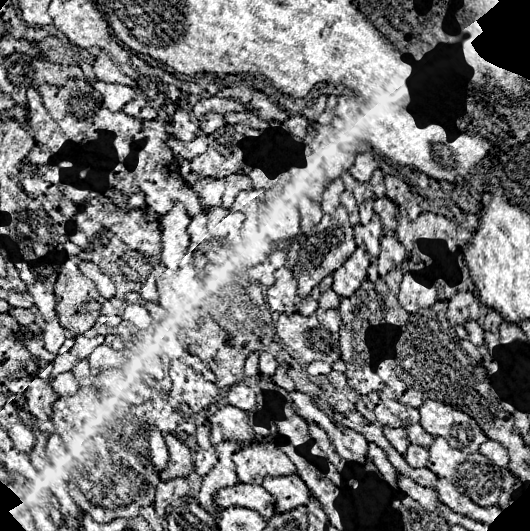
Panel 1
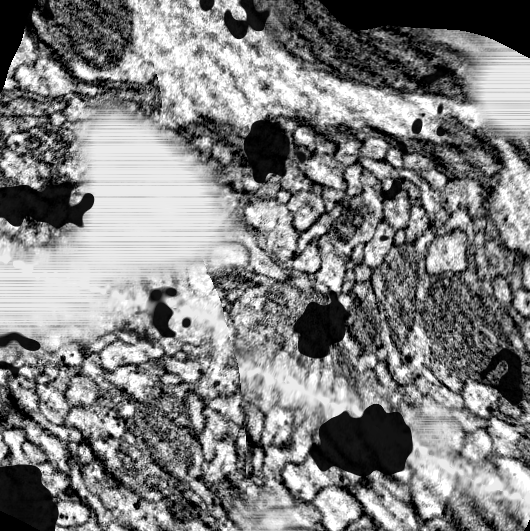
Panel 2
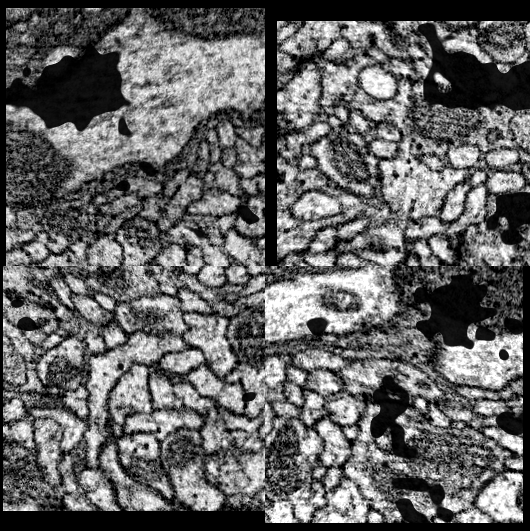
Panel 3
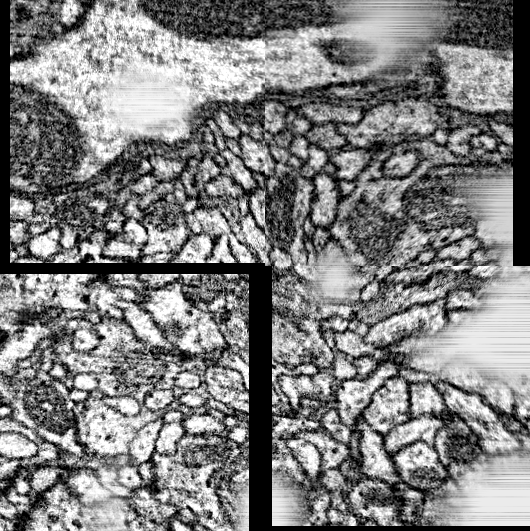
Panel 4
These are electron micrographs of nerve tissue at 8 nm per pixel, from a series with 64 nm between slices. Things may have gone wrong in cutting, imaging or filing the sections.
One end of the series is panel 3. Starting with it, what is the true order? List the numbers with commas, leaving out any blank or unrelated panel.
3, 4, 1, 2

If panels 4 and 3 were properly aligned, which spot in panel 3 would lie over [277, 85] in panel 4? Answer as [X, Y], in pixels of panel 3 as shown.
[275, 335]

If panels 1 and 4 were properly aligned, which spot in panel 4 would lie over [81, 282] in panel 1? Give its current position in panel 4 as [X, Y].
[101, 412]

